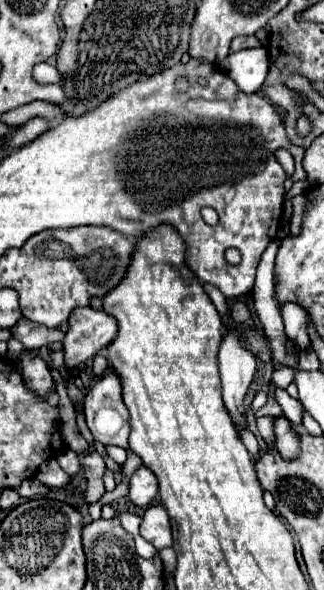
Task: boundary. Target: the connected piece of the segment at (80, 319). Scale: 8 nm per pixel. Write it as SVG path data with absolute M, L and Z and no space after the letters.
M90 306L78 308L70 314L68 332L64 338L64 366L74 370L78 364L94 358L102 348L106 348L114 334L118 332L118 324L114 316L104 310L94 310Z

